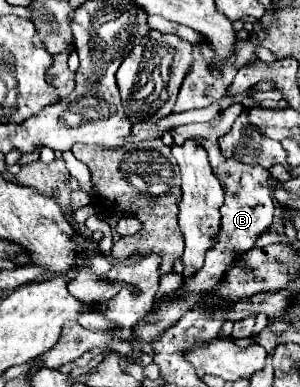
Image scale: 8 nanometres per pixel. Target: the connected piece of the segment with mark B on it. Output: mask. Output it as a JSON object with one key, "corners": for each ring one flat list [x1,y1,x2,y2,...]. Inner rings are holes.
{"corners":[[226,160,224,164,220,164,216,176,226,186,226,200,220,206,222,230,216,238,216,248,206,254,204,268,194,278,184,280,188,290,192,290,192,294,204,294,204,290,212,290,222,280,232,258,236,254,248,252,254,246,254,240,270,228,272,218,274,218,275,204,272,188,270,188,270,180,272,180,270,170,262,166,248,166,238,160]]}

